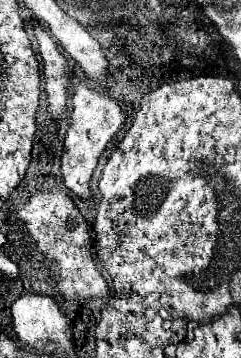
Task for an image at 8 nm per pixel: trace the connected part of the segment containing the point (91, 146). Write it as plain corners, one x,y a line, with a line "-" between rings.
80,82
74,96
72,96
72,122
70,128
66,132
66,140
64,140
64,154
62,154
62,178
64,178
64,186
74,192
78,198
88,200
92,198
90,192
90,178
92,172
98,164
100,154
104,152
106,144
116,136
116,132
122,128
124,124
124,114
120,110
120,106
108,96
108,94
100,94
96,92
88,82

